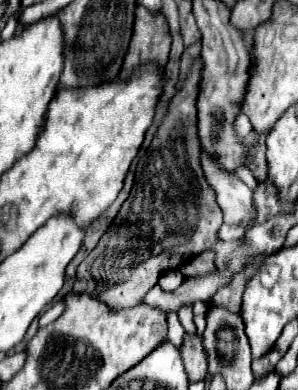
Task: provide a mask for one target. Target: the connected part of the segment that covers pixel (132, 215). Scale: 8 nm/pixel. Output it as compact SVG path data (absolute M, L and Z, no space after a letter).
M196 61L196 65L188 73L184 87L172 97L168 111L150 147L138 161L134 185L132 185L128 199L122 203L116 219L112 221L108 231L102 235L96 249L92 249L90 255L78 265L74 291L84 291L96 297L98 301L104 301L110 309L126 309L126 307L140 303L142 297L148 293L148 289L158 281L158 277L164 271L178 269L184 261L200 255L202 251L214 249L218 253L216 263L220 263L220 255L232 253L234 249L234 245L224 245L222 241L216 239L216 231L222 225L222 213L216 203L214 189L208 185L202 173L202 167L200 167L200 159L198 159L198 151L200 151L200 141L196 137L198 83L200 83L200 67Z

